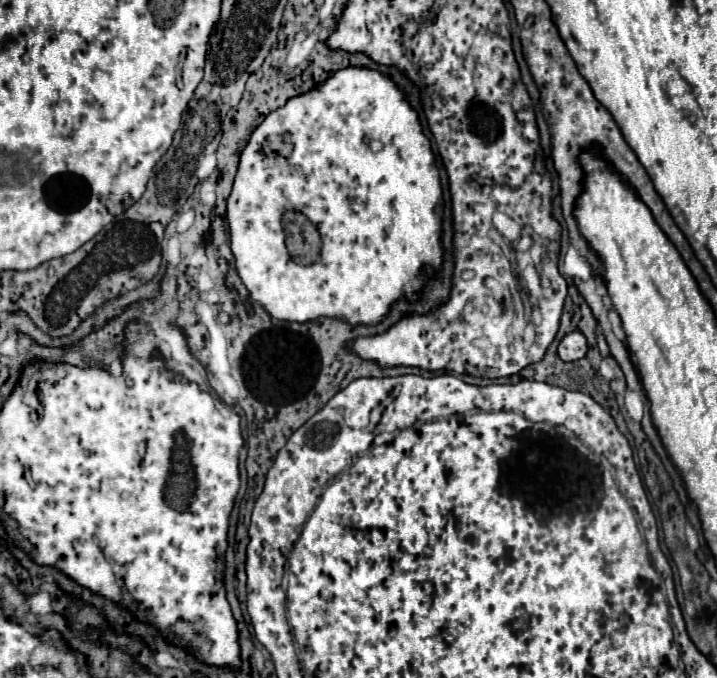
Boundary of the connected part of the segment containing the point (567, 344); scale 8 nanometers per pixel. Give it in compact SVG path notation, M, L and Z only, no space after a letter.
M582 332L566 334L558 344L558 356L564 362L574 362L574 360L584 358L586 350L588 350L588 344L586 344L586 338Z

